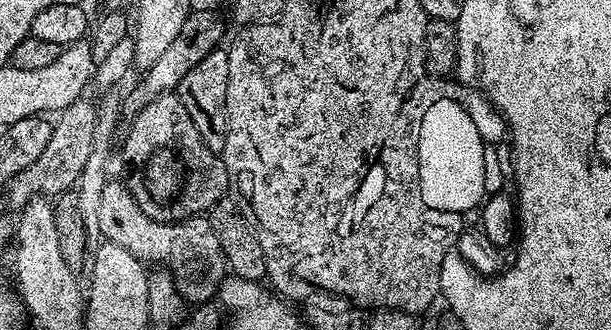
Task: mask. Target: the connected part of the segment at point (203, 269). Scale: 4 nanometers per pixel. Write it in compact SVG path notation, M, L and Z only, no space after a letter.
M108 180L102 188L99 227L105 242L113 242L118 244L118 248L126 248L126 252L130 252L140 262L166 264L185 303L211 303L224 285L226 263L222 244L207 217L197 216L181 222L159 222L146 216L146 212L138 208L123 181Z

